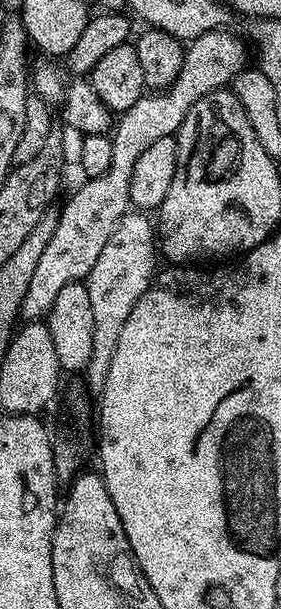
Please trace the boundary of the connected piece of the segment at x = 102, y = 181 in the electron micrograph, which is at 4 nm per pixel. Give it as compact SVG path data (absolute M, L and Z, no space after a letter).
M230 28L204 32L189 39L184 68L180 68L180 76L176 76L174 83L166 90L143 94L136 104L132 104L132 108L117 115L112 130L112 164L108 164L108 172L104 172L104 176L86 178L83 186L60 206L56 232L52 232L52 240L48 240L48 248L44 248L40 255L40 264L36 264L36 272L28 284L28 294L22 305L23 319L45 319L64 284L88 278L113 230L131 209L128 184L132 184L132 168L136 168L136 160L140 160L140 155L155 140L161 140L163 136L175 136L189 109L197 101L229 87L234 77L247 69L247 43L243 42Z

